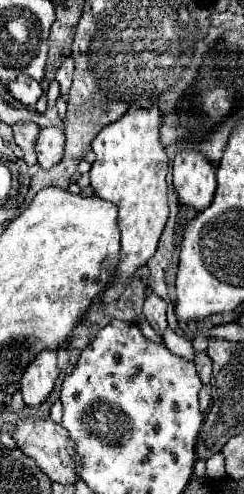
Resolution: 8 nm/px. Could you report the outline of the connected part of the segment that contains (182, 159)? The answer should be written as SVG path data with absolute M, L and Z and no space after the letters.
M179 151L173 161L173 185L181 205L201 211L213 201L217 179L215 167L193 151Z

